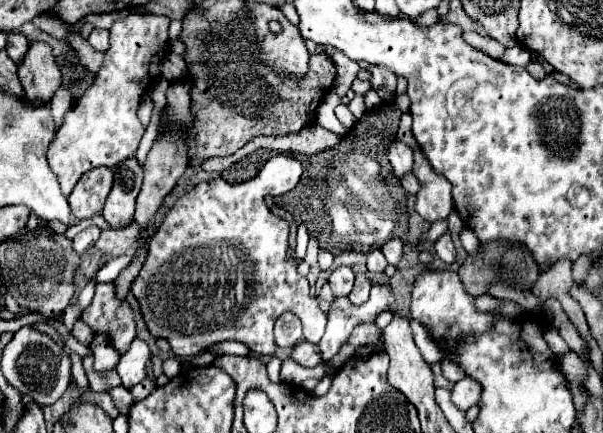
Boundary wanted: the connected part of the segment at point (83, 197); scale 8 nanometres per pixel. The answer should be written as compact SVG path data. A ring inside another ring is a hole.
M93 168L89 174L83 174L69 194L69 206L75 218L93 218L101 214L107 194L113 186L113 172L111 168Z

